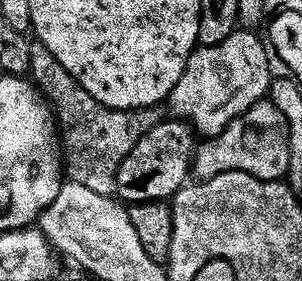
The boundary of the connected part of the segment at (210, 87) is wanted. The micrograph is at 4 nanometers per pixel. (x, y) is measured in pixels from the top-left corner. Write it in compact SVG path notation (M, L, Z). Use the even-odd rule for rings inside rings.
M237 31L217 45L197 48L170 98L171 116L187 121L201 138L222 135L234 119L269 96L274 74L268 47L252 31Z

